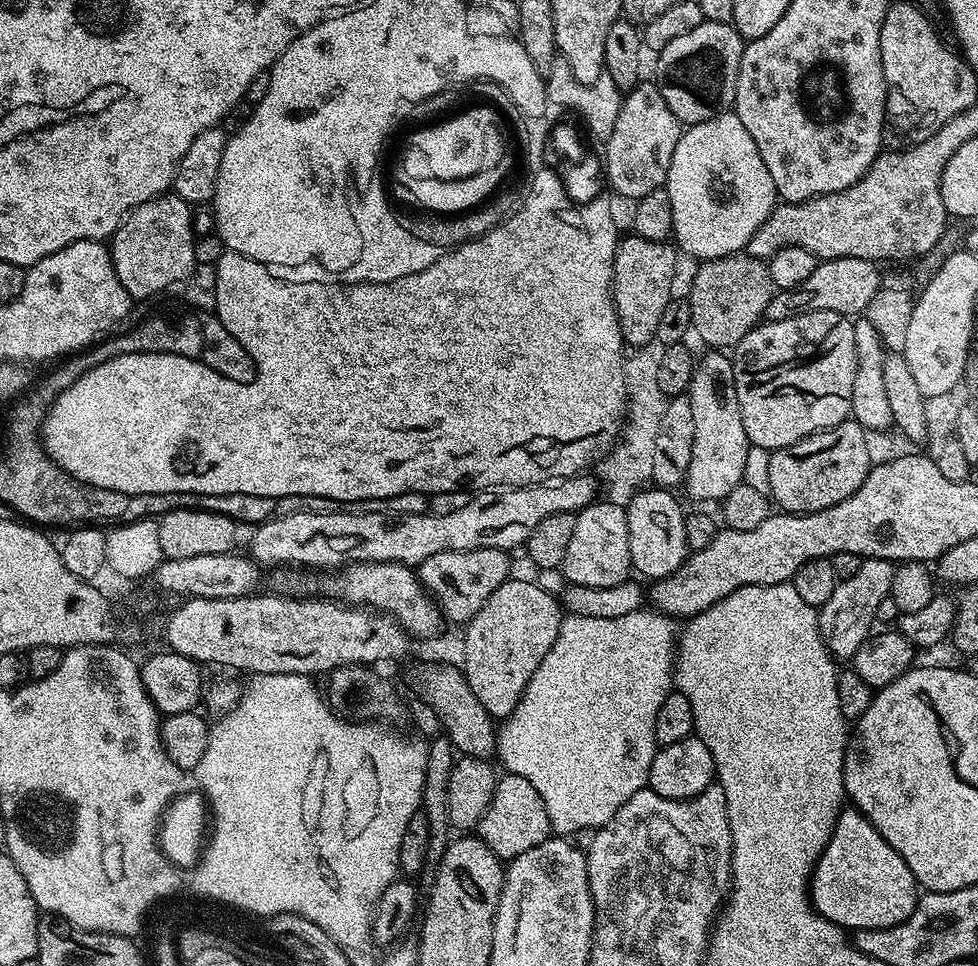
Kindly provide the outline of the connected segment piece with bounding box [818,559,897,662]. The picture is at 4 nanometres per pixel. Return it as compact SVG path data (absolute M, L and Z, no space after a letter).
M865 559L853 577L846 577L837 583L834 594L830 594L830 599L818 609L824 645L837 661L851 661L858 646L868 640L876 624L878 602L889 595L896 569L897 565L890 560Z

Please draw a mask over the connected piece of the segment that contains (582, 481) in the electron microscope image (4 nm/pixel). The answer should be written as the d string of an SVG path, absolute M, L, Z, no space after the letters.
M581 474L578 476L567 476L566 478L558 478L557 480L547 480L544 484L529 484L527 488L502 488L499 490L480 490L475 493L471 497L471 500L468 501L467 505L462 508L462 510L457 510L454 514L447 514L447 515L439 515L435 516L434 514L428 512L427 510L421 510L421 512L412 512L409 516L387 516L384 512L344 512L344 510L338 510L334 514L290 514L289 516L281 516L277 515L275 518L269 518L267 522L264 524L259 525L255 529L256 532L252 536L252 552L250 551L251 559L255 560L257 564L261 566L299 566L301 569L304 570L320 570L316 568L332 568L328 570L339 570L347 564L407 564L409 566L419 566L422 561L426 558L430 558L430 554L442 554L443 552L461 552L462 550L478 550L479 548L502 548L505 550L513 550L512 548L516 548L519 546L527 545L528 539L530 538L530 534L534 530L534 526L538 526L538 522L542 522L542 518L550 518L550 514L562 514L563 512L574 512L577 513L580 509L586 507L587 504L593 503L597 499L596 496L596 488L598 489L598 484L595 479L592 480L588 477L588 474Z

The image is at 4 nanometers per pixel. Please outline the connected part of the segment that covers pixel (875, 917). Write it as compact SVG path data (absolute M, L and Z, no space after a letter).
M848 806L836 819L832 836L816 859L810 881L810 899L816 912L839 928L889 928L910 918L918 899L918 885L902 854L874 830L861 812Z

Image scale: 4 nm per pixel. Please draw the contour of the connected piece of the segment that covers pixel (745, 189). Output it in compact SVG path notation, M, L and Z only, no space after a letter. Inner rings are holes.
M729 110L706 122L687 125L678 138L678 146L674 146L674 154L676 156L670 158L666 187L672 211L672 231L679 251L692 255L699 262L743 253L750 238L754 238L766 218L770 218L778 197L774 178L770 178L770 170L766 170L766 162L762 162L754 138L750 138L746 126L742 126L742 118Z

